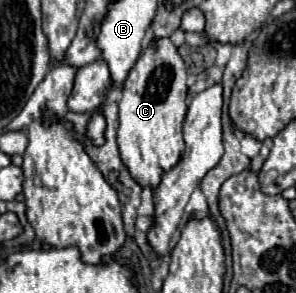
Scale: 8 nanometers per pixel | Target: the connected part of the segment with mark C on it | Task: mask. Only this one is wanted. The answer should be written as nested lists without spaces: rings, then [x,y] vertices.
[[[169,38],[157,40],[157,48],[145,48],[131,68],[119,102],[117,144],[131,176],[141,186],[155,188],[165,170],[183,156],[183,120],[187,114],[187,68]]]

